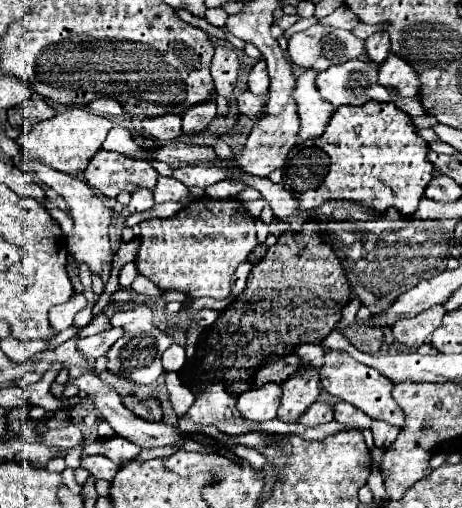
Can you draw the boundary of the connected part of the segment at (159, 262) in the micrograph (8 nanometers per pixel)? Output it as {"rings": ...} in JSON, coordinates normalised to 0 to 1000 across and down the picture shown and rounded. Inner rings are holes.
{"rings":[[[435,386],[370,429],[323,429],[301,445],[305,488],[292,508],[301,539],[323,547],[348,575],[387,571],[409,587],[491,587],[509,528],[535,516],[556,484],[552,433],[504,390],[461,394]]]}

